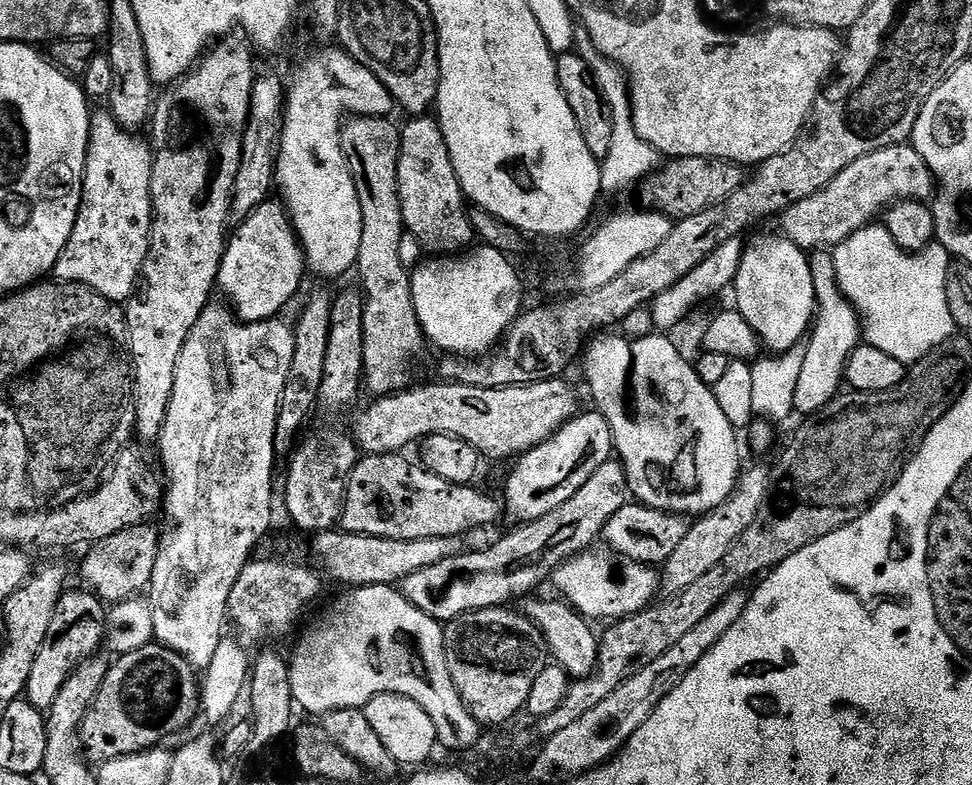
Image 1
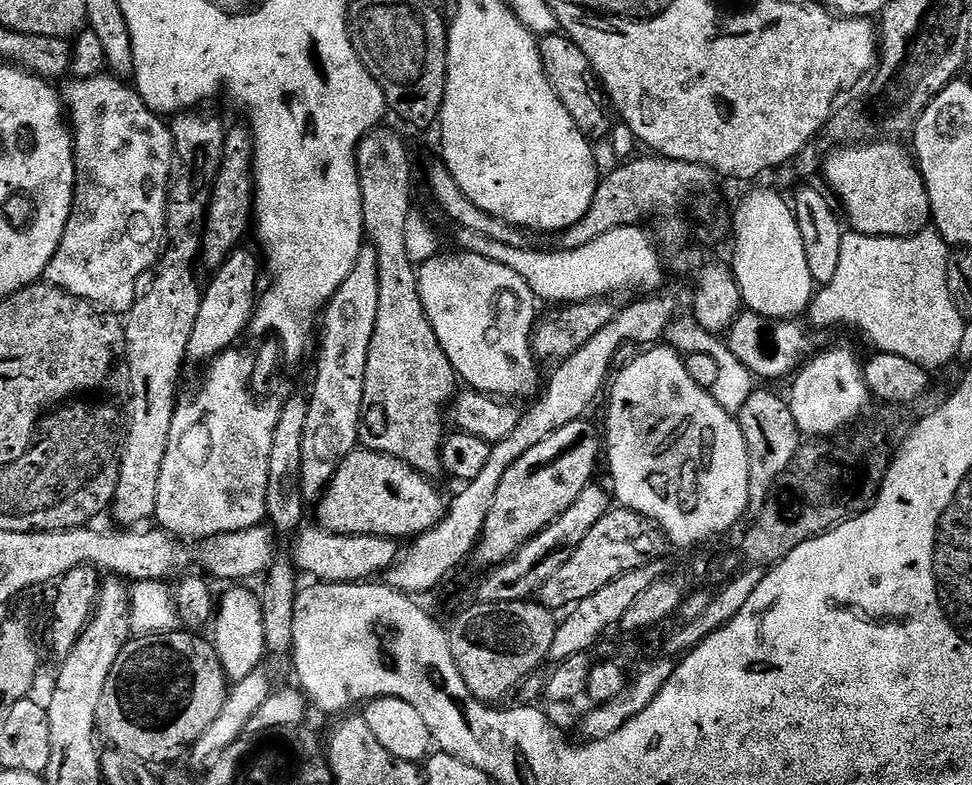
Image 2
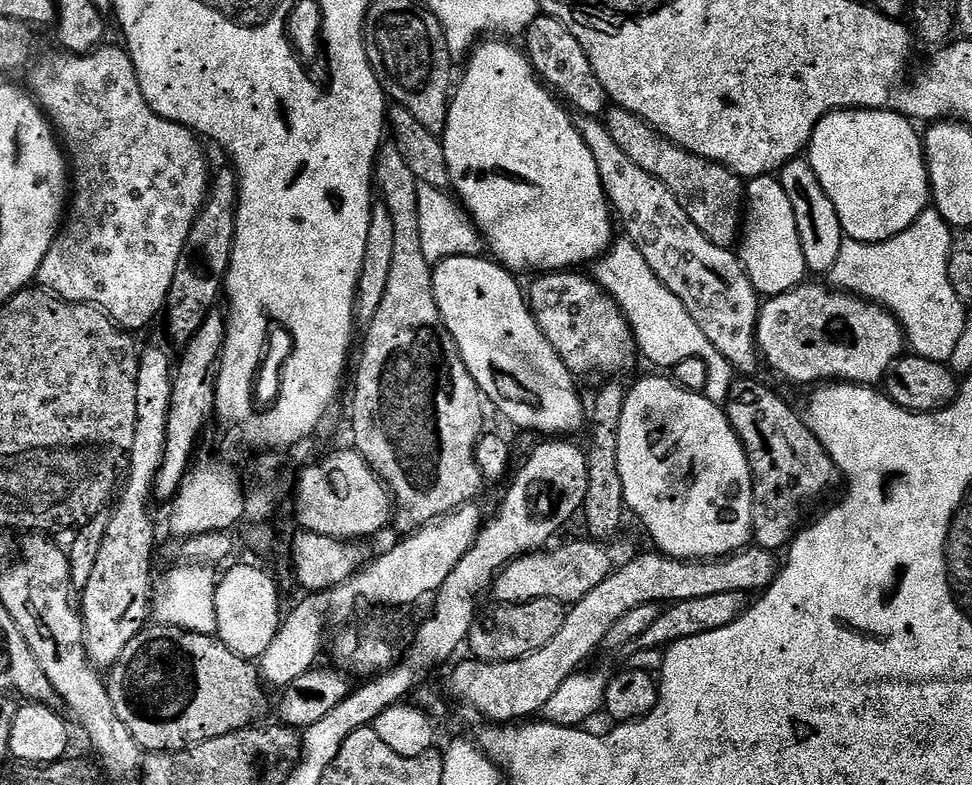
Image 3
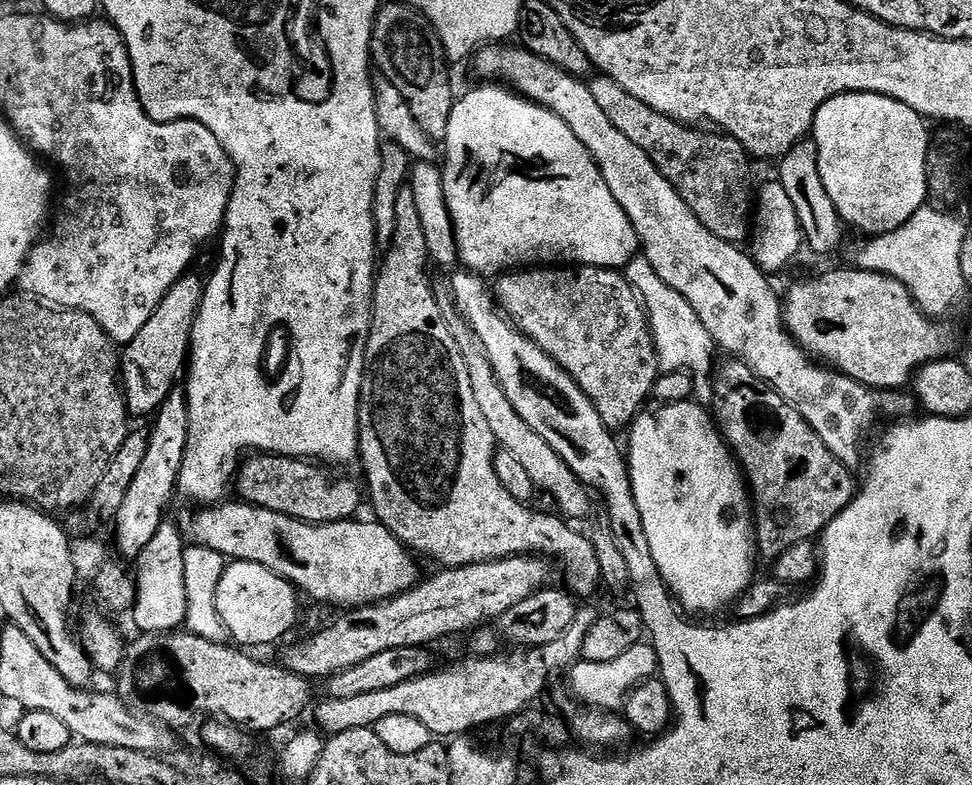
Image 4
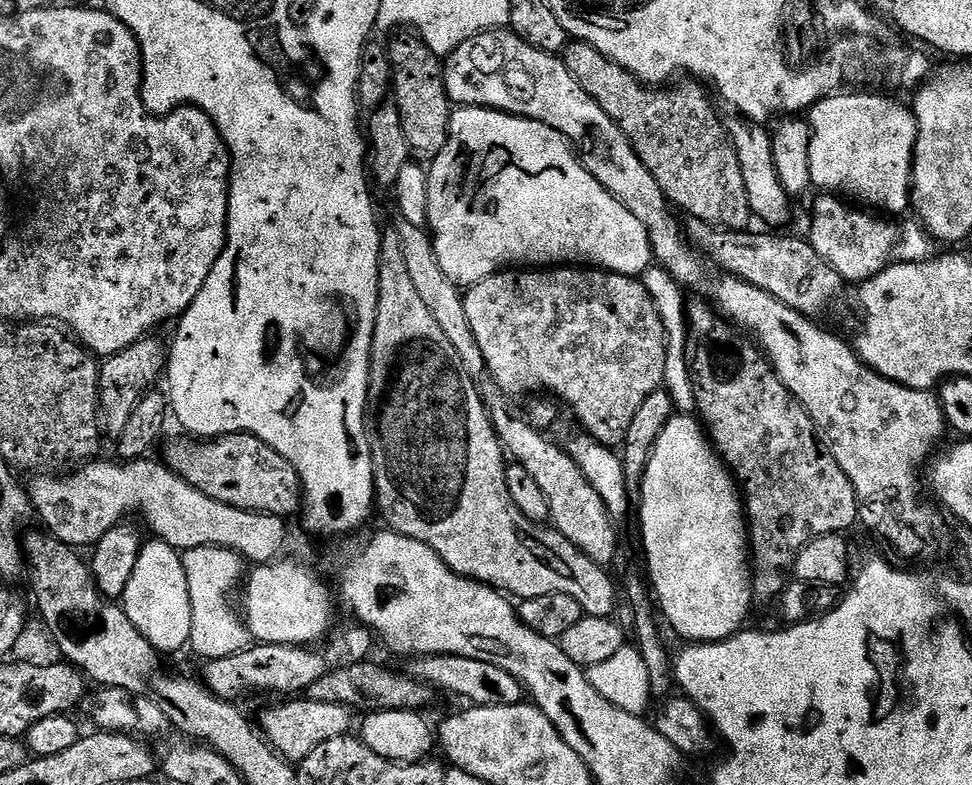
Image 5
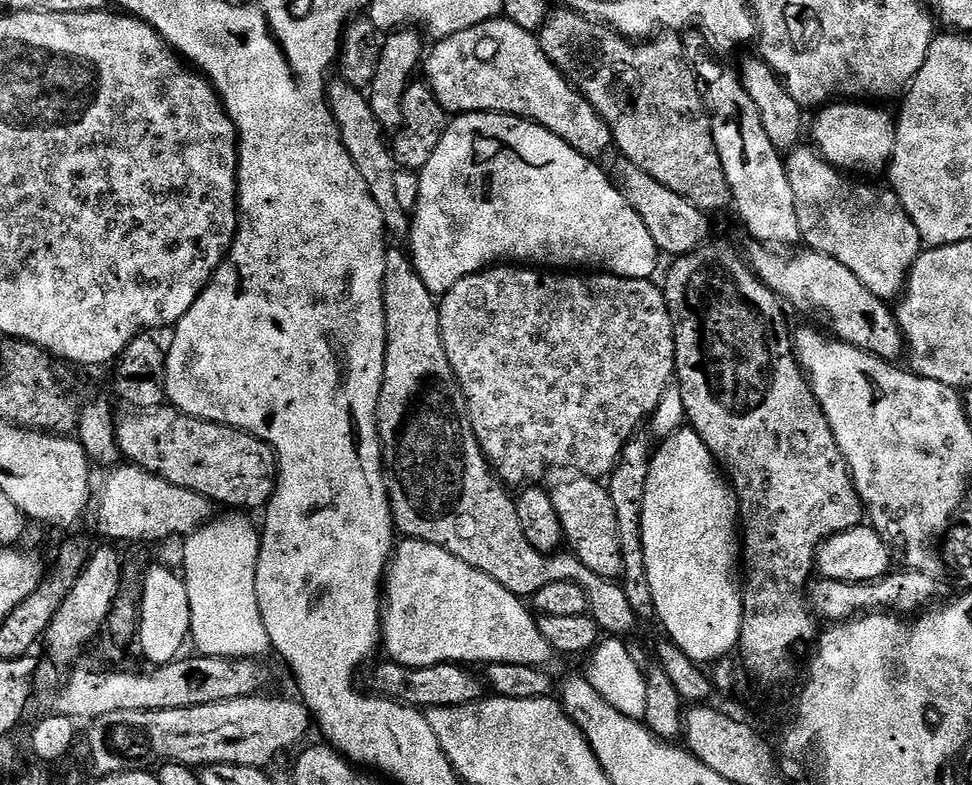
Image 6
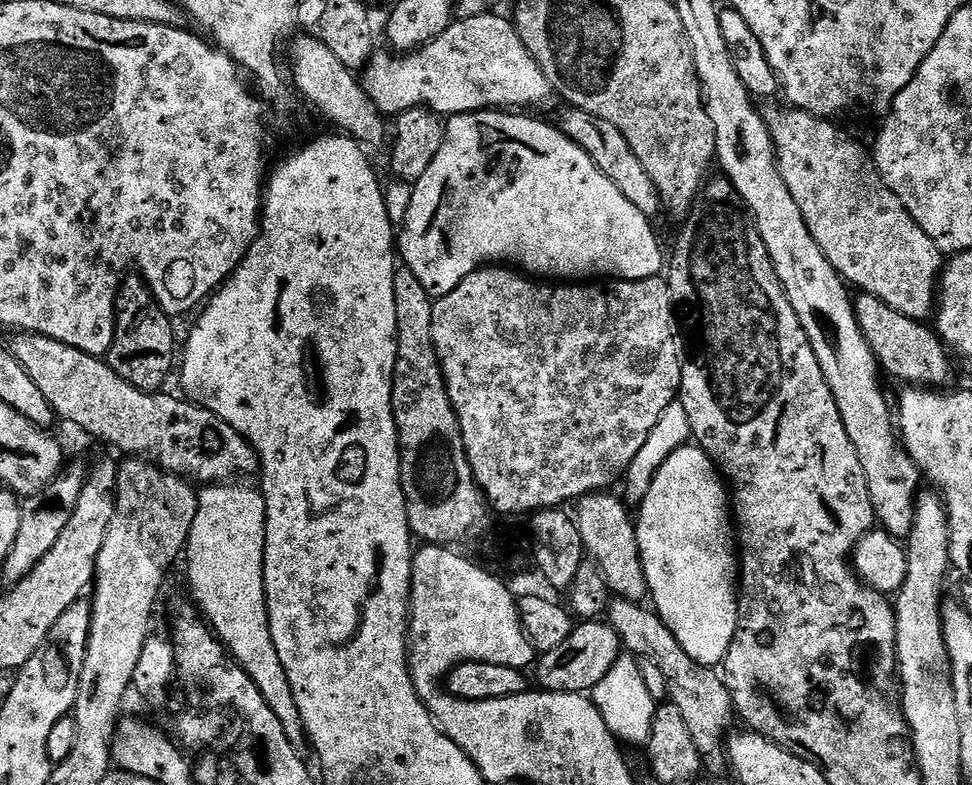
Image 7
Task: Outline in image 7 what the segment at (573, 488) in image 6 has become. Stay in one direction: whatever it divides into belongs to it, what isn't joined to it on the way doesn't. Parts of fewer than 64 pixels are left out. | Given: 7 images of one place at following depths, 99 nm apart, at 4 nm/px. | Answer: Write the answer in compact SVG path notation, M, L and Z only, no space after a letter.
M594 492L580 497L575 505L576 512L574 511L578 534L582 534L587 559L600 569L600 575L603 576L609 593L622 600L644 604L650 593L644 563L640 557L634 516L619 495L608 495L612 494Z

